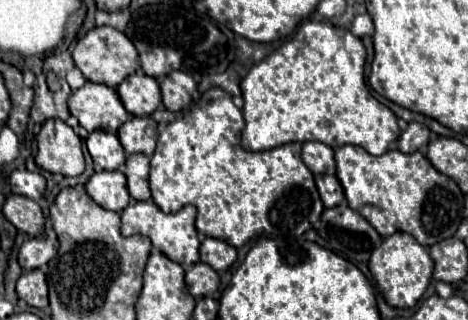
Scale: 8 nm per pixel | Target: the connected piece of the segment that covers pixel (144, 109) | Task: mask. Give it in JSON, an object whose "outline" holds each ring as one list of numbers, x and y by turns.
{"outline":[[137,71,131,77,127,77,117,87,117,93,125,109,135,117,149,117,161,103,159,83,143,71]]}

